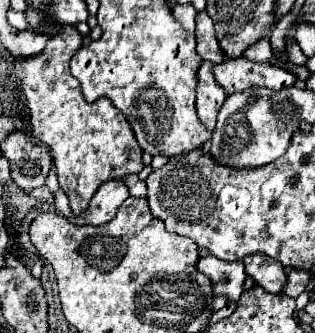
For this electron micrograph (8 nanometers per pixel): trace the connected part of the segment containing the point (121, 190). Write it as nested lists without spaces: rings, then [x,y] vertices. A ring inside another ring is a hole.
[[[111,180],[105,182],[99,192],[95,192],[95,196],[89,202],[87,214],[83,216],[71,216],[73,224],[105,224],[111,218],[115,218],[119,206],[129,198],[129,188],[125,186],[123,180]]]

